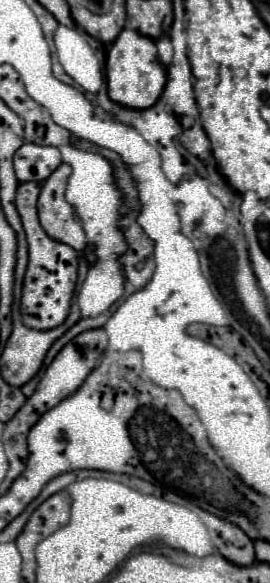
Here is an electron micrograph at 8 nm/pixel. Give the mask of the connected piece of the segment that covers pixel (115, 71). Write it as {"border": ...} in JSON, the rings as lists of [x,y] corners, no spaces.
{"border":[[[123,28],[119,36],[111,42],[107,50],[107,92],[109,98],[131,108],[147,108],[163,92],[163,82],[167,82],[167,68],[157,58],[157,46],[151,38]]]}

